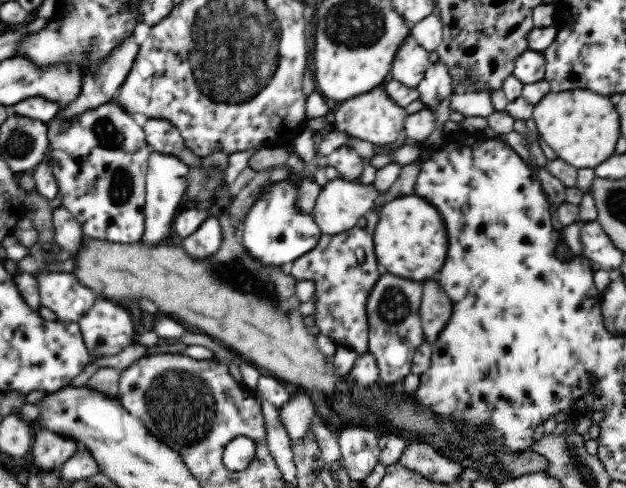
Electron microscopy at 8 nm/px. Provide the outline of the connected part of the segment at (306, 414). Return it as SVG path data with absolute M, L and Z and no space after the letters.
M298 393L285 402L279 409L279 415L292 439L291 443L304 439L310 430L310 422L318 418L313 398L308 393Z

